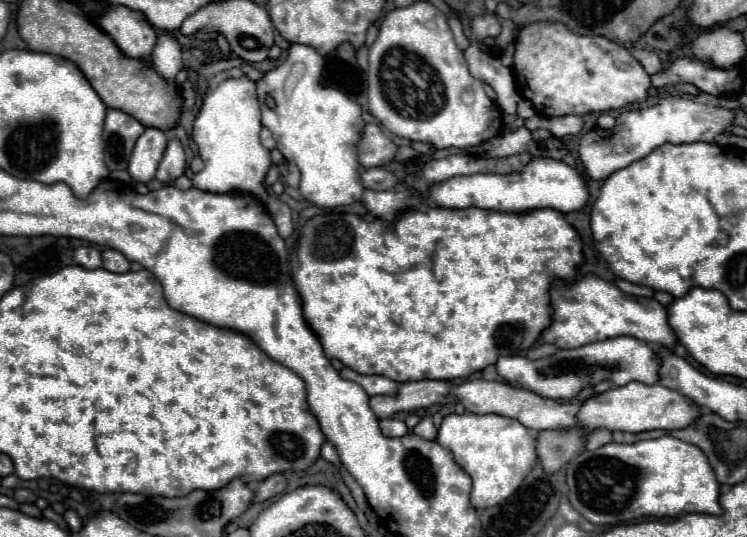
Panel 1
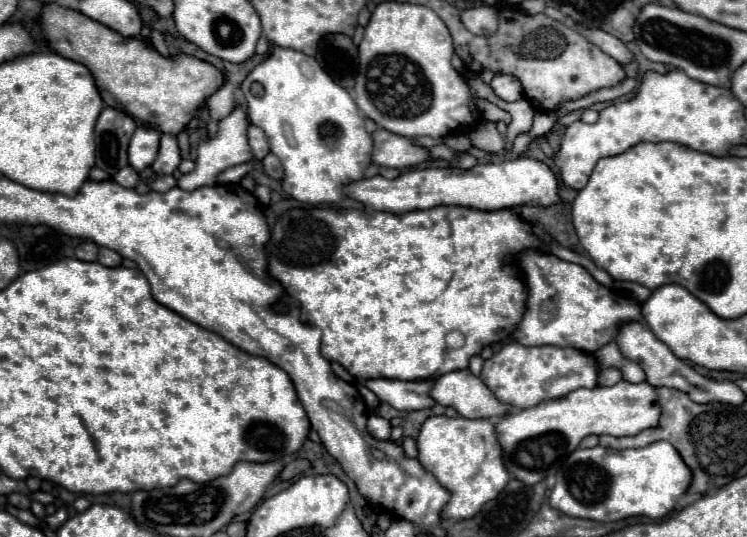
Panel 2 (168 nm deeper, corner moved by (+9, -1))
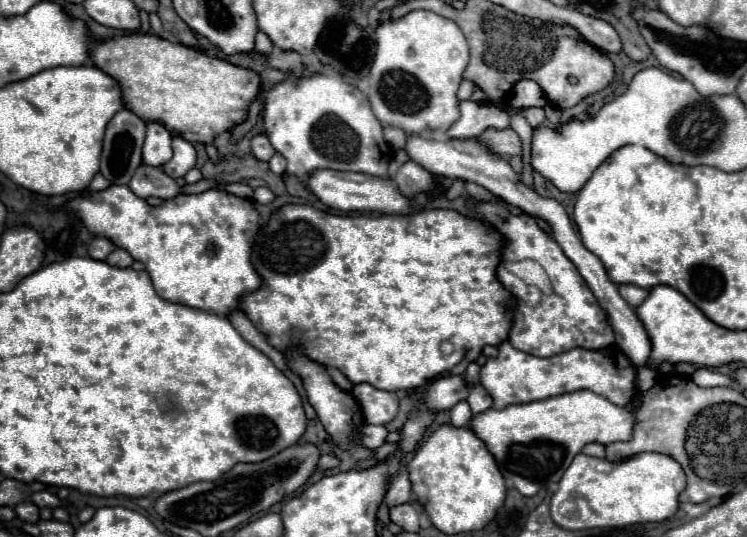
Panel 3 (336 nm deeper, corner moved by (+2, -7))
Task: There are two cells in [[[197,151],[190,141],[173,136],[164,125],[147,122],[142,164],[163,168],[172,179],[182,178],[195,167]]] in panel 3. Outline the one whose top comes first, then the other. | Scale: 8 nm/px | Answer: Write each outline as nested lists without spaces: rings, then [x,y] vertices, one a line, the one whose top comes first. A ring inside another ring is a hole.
[[[147,122],[145,141],[143,144],[142,164],[152,167],[163,167],[173,157],[171,141],[173,135],[164,125]]]
[[[173,136],[171,141],[173,157],[163,165],[164,173],[172,179],[182,178],[195,167],[197,163],[197,151],[190,141],[185,141],[180,136]]]

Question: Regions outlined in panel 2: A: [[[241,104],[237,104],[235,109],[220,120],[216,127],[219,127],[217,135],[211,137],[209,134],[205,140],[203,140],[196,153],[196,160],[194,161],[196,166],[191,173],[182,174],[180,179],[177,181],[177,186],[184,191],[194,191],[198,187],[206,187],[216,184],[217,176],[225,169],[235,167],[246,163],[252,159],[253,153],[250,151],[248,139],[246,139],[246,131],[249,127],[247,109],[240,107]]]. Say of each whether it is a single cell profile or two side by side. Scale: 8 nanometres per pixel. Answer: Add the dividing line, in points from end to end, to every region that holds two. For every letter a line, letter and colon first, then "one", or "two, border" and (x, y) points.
A: one

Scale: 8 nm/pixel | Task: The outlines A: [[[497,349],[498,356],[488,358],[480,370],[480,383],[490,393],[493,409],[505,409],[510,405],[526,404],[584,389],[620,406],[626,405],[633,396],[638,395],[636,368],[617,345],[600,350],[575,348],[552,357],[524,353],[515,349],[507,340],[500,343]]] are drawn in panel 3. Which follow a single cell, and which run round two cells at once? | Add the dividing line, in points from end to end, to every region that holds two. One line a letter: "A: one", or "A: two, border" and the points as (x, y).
A: one

